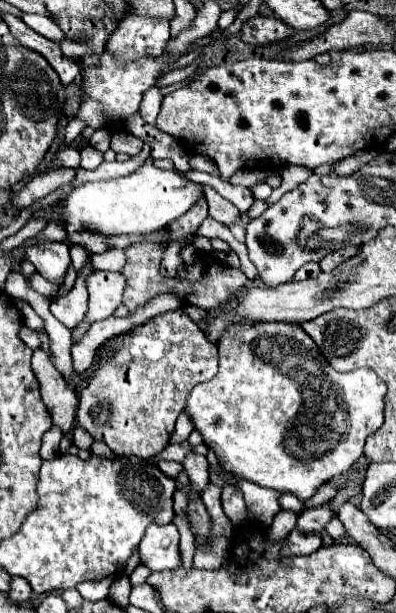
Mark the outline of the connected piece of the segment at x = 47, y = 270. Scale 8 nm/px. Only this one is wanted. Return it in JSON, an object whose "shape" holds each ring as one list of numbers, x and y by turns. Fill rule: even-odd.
{"shape":[[40,241,24,247,24,259,48,281,62,281,70,265,69,246,58,241]]}

